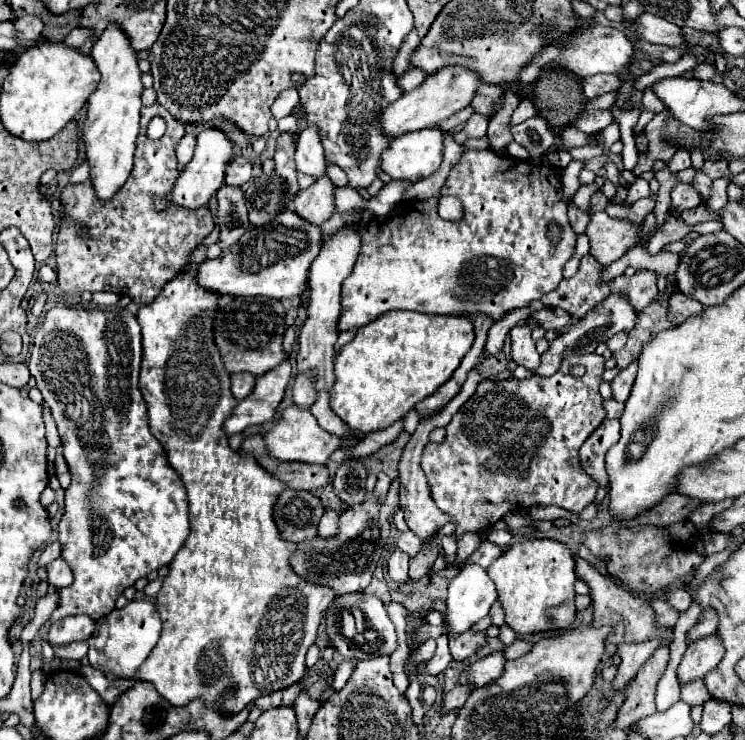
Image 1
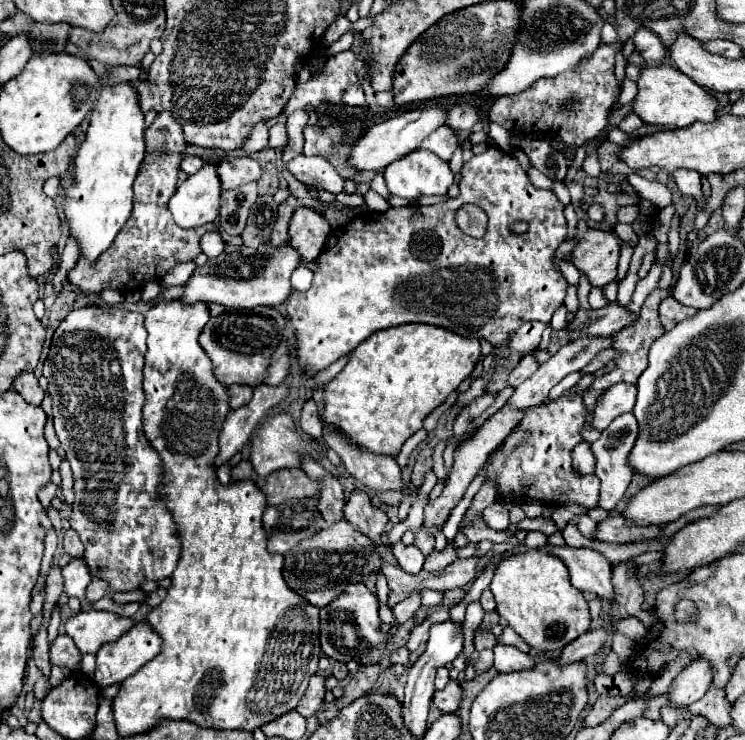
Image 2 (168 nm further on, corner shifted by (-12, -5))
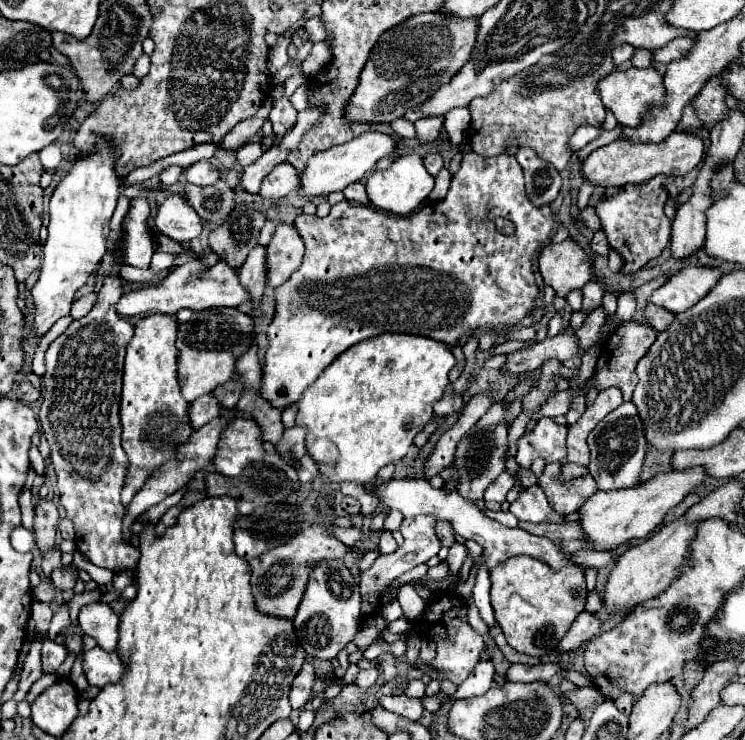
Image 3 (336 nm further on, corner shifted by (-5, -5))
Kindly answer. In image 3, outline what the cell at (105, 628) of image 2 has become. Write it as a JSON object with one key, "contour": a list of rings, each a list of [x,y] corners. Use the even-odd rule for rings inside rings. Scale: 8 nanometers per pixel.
{"contour":[[[91,603],[79,611],[79,627],[105,651],[117,649],[119,643],[119,617],[107,603]]]}

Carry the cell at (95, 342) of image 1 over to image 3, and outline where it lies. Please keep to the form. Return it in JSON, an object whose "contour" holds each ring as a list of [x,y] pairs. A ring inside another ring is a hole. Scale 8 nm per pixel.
{"contour":[[[107,277],[105,279],[105,285],[103,289],[97,293],[97,303],[93,305],[93,309],[81,317],[81,319],[75,319],[45,351],[45,365],[47,365],[47,371],[43,375],[43,387],[45,387],[45,393],[43,393],[43,403],[41,403],[41,411],[39,411],[39,421],[41,421],[41,427],[45,431],[45,439],[51,447],[51,463],[55,467],[55,475],[57,475],[57,487],[59,487],[59,497],[61,497],[61,505],[63,505],[63,511],[65,511],[65,517],[75,525],[75,543],[77,543],[77,549],[85,555],[85,559],[89,559],[93,565],[99,565],[99,567],[105,567],[105,569],[125,569],[125,567],[137,567],[139,563],[139,549],[135,545],[131,545],[125,537],[123,537],[123,517],[127,513],[127,509],[123,507],[121,503],[121,491],[125,487],[125,475],[129,473],[129,459],[127,459],[127,453],[123,451],[121,447],[121,417],[119,417],[119,405],[121,405],[121,387],[123,387],[123,361],[125,361],[125,351],[127,351],[127,343],[133,339],[133,325],[125,319],[125,317],[119,317],[117,311],[115,311],[115,305],[117,305],[117,299],[121,297],[121,279],[119,277]]]}

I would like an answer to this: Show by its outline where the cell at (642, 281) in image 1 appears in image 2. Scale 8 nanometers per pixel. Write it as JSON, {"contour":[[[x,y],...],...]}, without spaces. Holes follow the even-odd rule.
{"contour":[[[582,275],[577,291],[578,311],[576,311],[574,319],[566,327],[570,341],[580,339],[582,335],[592,335],[592,337],[612,335],[614,331],[620,331],[628,323],[636,321],[636,315],[630,315],[626,311],[626,307],[620,307],[618,303],[610,303],[610,305],[606,305],[602,309],[592,309],[588,305],[588,294],[591,289],[590,281]]]}

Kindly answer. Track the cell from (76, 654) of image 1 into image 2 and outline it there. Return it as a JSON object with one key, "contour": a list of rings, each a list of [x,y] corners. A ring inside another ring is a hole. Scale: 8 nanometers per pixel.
{"contour":[[[58,635],[54,643],[50,645],[50,661],[58,667],[74,669],[76,663],[82,659],[82,653],[74,645],[74,641],[68,635]]]}

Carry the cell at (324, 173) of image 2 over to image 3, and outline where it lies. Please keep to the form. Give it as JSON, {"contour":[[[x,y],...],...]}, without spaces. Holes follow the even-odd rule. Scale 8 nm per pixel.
{"contour":[[[279,163],[261,183],[261,195],[267,199],[279,199],[297,193],[301,187],[301,169],[291,163]]]}

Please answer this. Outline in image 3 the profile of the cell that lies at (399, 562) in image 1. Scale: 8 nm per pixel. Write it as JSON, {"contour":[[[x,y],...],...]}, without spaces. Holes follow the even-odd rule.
{"contour":[[[385,531],[379,539],[379,553],[385,555],[385,553],[393,553],[393,551],[397,551],[397,543],[395,543],[391,531]]]}

